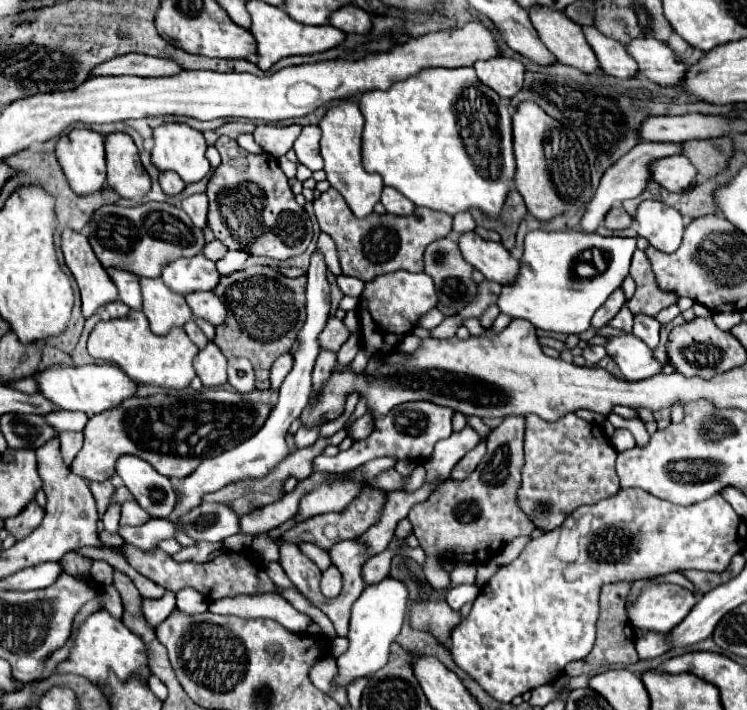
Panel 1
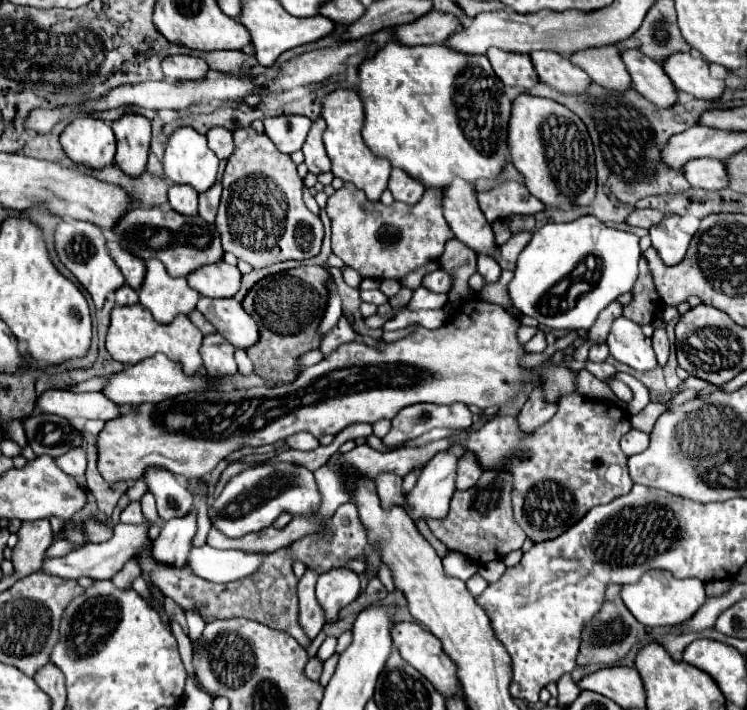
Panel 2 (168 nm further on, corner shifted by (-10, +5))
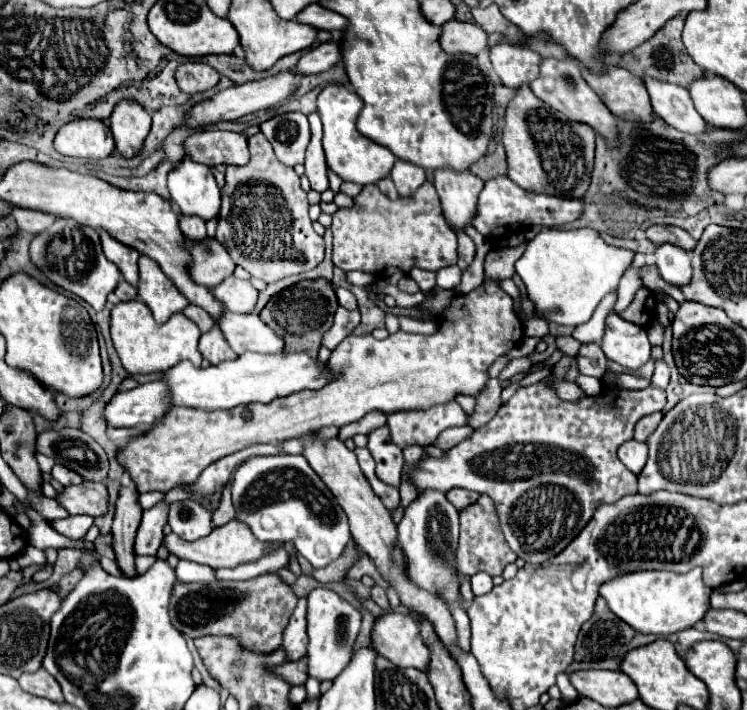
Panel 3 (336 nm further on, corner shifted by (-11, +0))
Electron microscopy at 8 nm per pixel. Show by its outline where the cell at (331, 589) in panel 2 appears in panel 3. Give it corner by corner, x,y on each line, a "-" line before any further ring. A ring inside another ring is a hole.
314,588
308,594
308,672
310,676
318,680
334,680
350,662
352,658
352,646
360,630
360,612
350,606
344,598
340,598
334,590
330,588

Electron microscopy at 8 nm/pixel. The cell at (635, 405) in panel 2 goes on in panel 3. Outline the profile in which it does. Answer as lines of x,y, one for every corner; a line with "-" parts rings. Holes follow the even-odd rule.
654,360
654,362
656,362
656,370
654,370
650,384
656,386
656,388
666,388
668,380
670,380
670,368
664,360

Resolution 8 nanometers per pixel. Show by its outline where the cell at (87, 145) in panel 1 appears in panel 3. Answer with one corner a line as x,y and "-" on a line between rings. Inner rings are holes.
74,120
58,130
54,148
78,160
104,160
114,152
114,138
102,120

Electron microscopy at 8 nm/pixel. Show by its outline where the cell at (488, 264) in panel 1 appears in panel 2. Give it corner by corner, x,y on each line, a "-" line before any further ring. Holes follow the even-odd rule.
459,177
451,181
451,185
443,189
443,213
455,237
461,239
467,247
487,255
497,249
491,225
479,209
473,185
459,181

